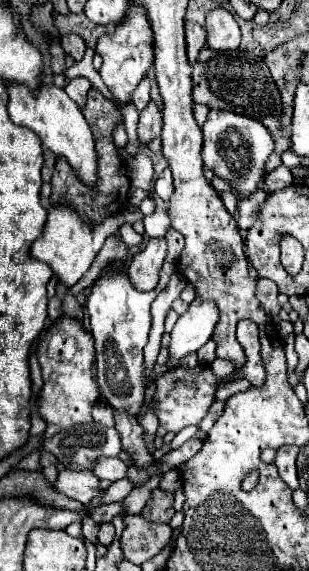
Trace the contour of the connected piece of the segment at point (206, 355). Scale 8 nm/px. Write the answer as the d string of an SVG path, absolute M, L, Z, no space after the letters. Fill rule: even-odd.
M210 339L196 353L200 364L211 364L216 359L216 343Z

